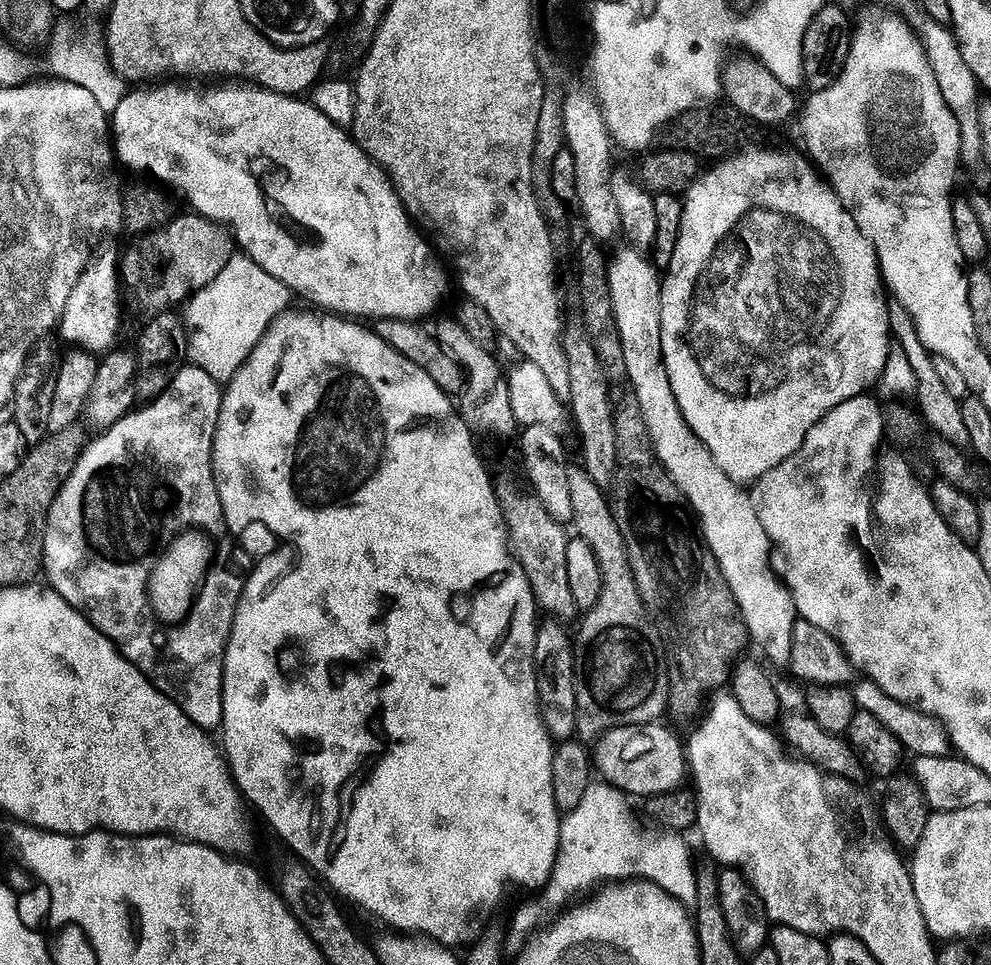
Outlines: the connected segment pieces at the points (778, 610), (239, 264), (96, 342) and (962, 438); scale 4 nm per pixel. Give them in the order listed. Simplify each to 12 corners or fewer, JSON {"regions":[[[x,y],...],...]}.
{"regions":[[[608,260],[626,374],[660,464],[698,521],[753,641],[789,659],[796,603],[768,569],[751,495],[670,390],[661,273]],[[243,254],[188,297],[187,363],[224,386],[294,294]],[[101,247],[58,321],[77,349],[104,354],[120,328],[120,268]],[[901,304],[888,330],[916,384],[918,412],[937,436],[969,445],[960,403]]]}

